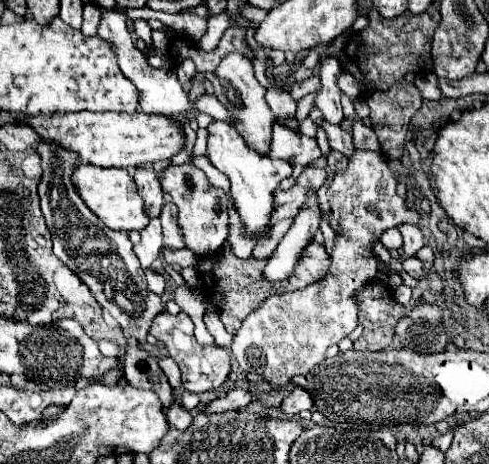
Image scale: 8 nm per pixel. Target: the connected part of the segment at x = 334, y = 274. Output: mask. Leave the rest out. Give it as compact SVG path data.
M354 150L346 170L336 174L330 184L328 202L342 232L334 240L328 276L304 290L266 298L244 318L230 346L238 366L244 372L262 376L272 390L288 386L290 378L296 374L308 374L312 366L318 366L326 358L324 352L328 346L338 344L356 328L358 314L352 296L356 288L374 280L378 274L374 242L382 232L396 228L402 222L418 224L416 212L406 210L402 198L396 194L396 178L384 158L368 150Z

